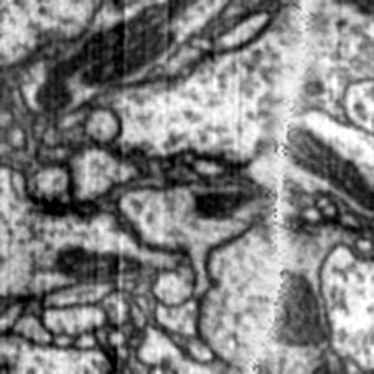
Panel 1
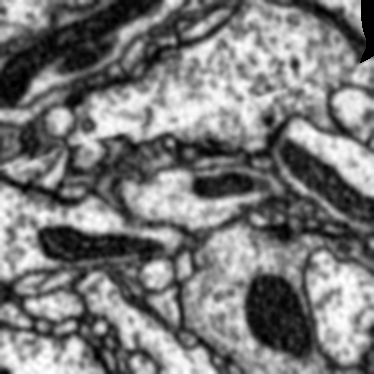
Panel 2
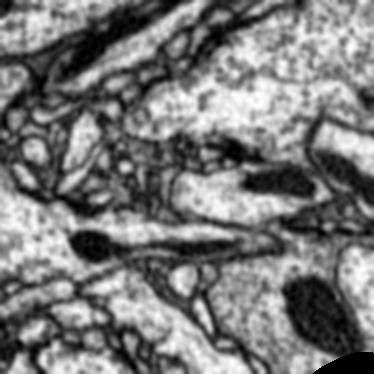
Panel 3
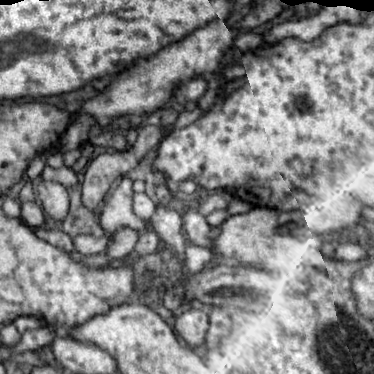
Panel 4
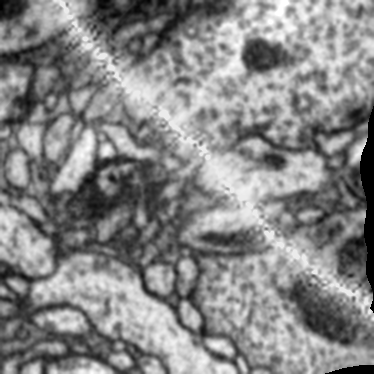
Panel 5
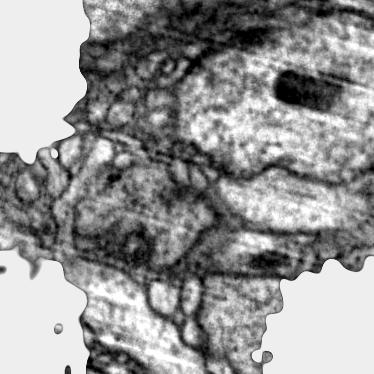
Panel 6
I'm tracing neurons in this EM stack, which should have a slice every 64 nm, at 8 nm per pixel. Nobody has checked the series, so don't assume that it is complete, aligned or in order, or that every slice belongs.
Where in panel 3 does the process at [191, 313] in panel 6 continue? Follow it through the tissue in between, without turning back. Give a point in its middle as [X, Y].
[209, 272]

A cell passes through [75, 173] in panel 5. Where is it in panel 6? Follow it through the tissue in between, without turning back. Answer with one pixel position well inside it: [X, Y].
[109, 302]

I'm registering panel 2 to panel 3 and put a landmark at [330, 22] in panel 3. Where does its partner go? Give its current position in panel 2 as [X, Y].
[280, 39]

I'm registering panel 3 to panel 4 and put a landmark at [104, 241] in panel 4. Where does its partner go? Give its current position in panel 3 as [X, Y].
[90, 200]

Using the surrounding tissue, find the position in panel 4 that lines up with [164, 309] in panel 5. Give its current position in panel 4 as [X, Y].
[192, 362]

